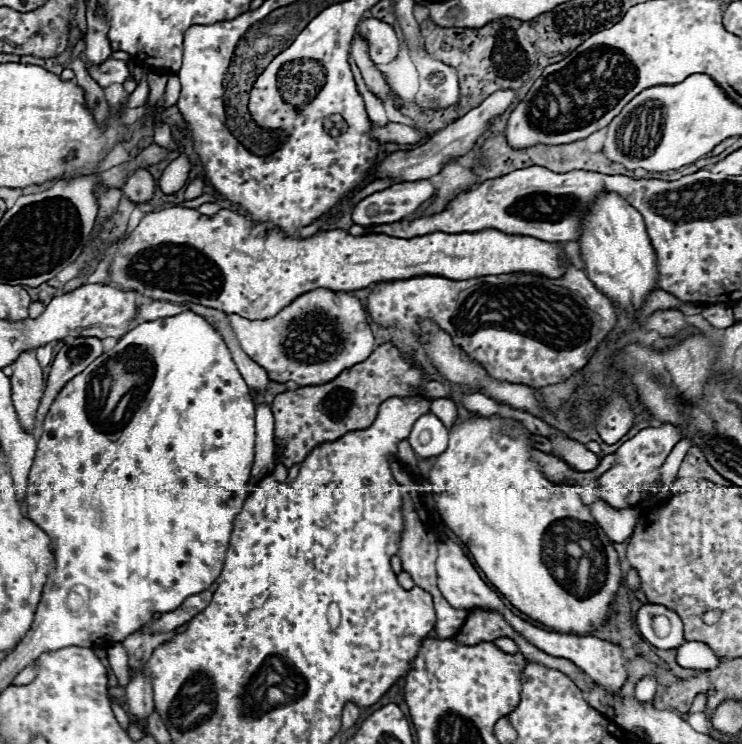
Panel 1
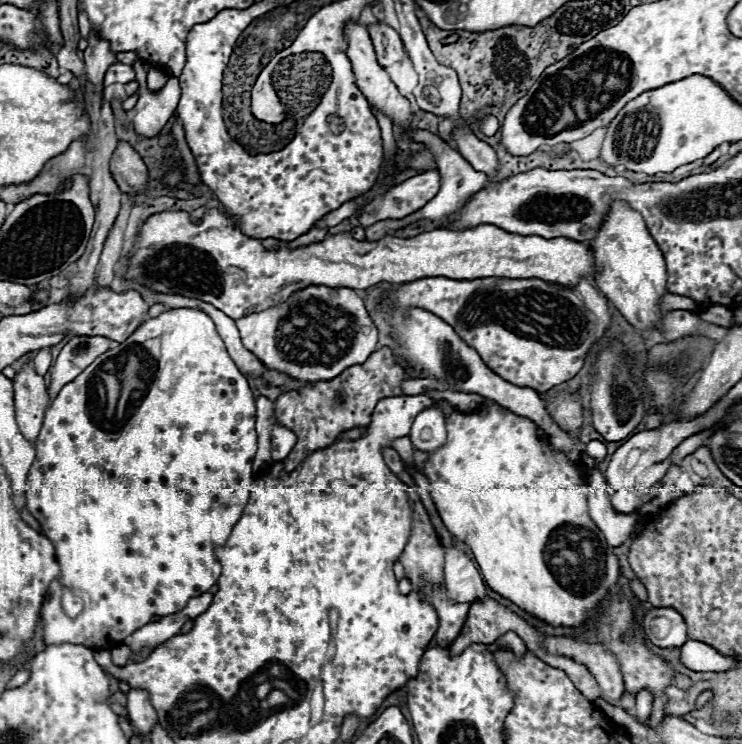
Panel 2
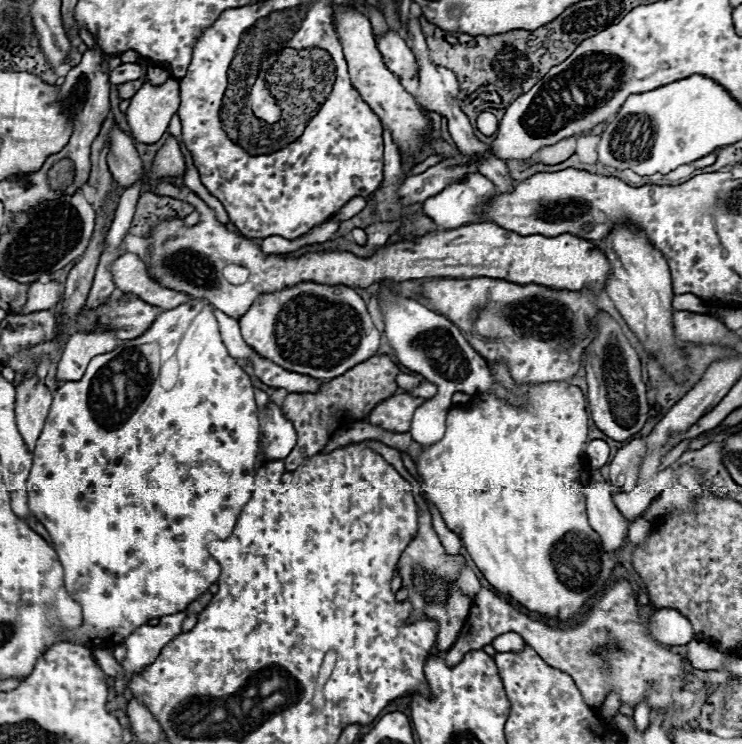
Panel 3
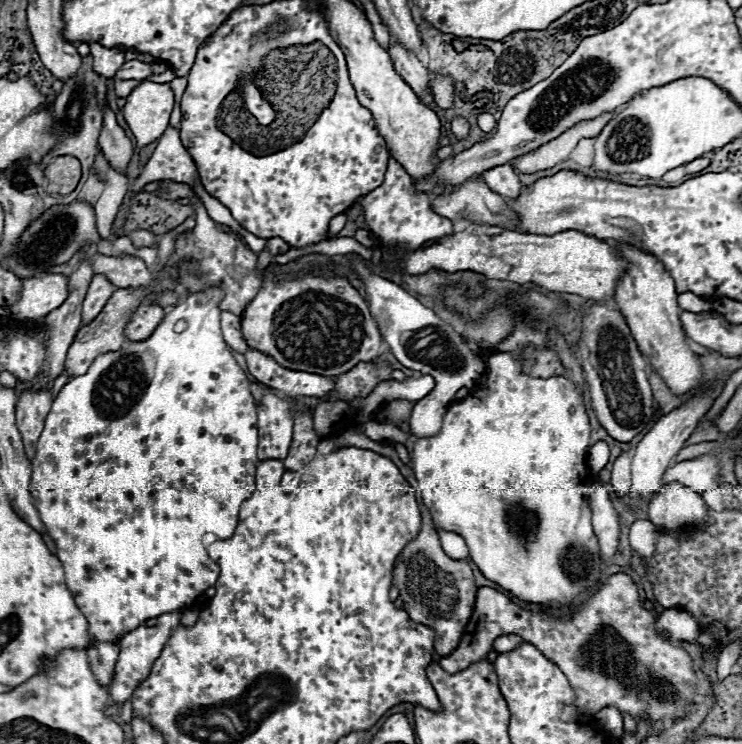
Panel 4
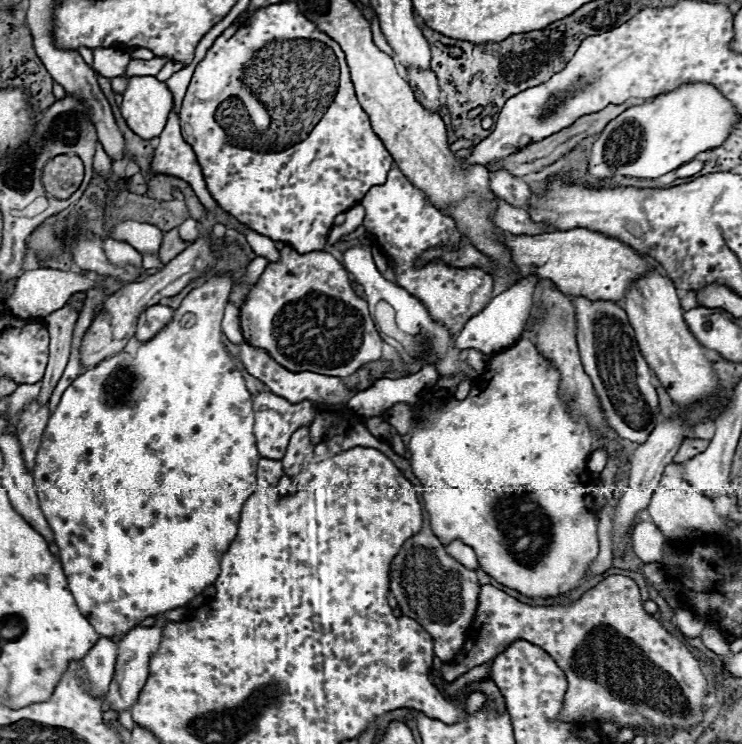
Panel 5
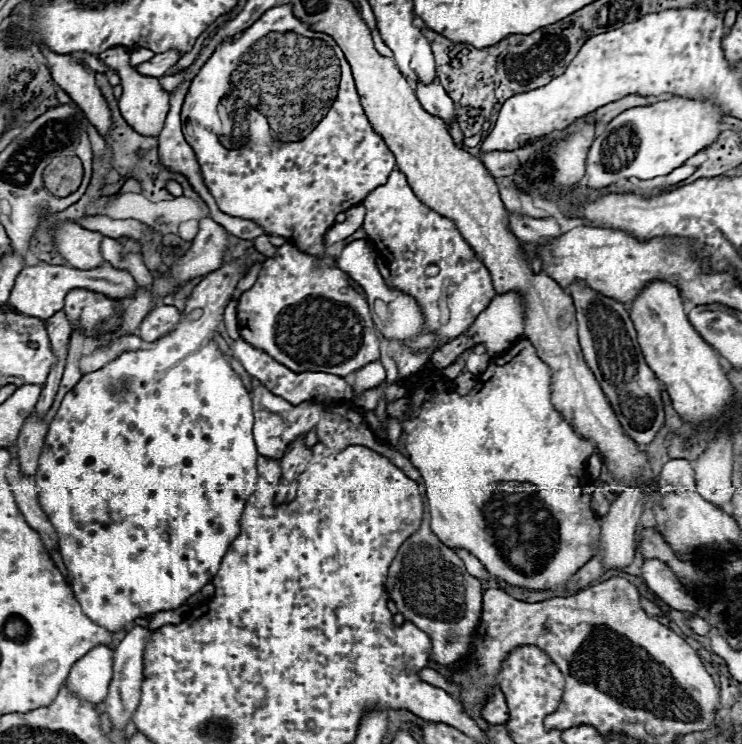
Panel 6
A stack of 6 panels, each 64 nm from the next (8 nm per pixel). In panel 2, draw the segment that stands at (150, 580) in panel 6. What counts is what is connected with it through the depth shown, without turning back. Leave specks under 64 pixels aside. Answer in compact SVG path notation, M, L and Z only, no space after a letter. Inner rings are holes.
M176 308L146 320L124 342L120 342L116 348L108 350L106 354L100 354L78 378L74 378L74 382L68 382L60 390L60 394L46 410L42 430L36 438L36 460L28 472L28 504L26 504L30 514L40 522L44 534L54 544L56 558L60 564L60 576L50 584L50 590L56 594L52 594L50 600L42 602L40 620L30 640L28 656L34 656L48 646L60 646L60 644L82 644L88 648L100 648L100 646L124 642L130 634L134 634L134 630L138 630L138 626L152 622L154 616L166 616L182 610L190 598L204 594L206 590L210 590L212 584L216 584L222 572L222 564L218 562L214 548L224 546L228 542L230 532L238 522L238 518L242 516L242 510L250 496L252 460L256 454L254 424L256 424L256 404L246 376L236 368L236 364L228 356L226 346L218 336L214 322L204 312L194 308ZM146 342L156 344L154 354L150 354L148 348L144 348ZM60 588L72 590L74 594L82 596L84 610L80 612L80 616L76 618L66 616L60 604L60 592L58 592Z

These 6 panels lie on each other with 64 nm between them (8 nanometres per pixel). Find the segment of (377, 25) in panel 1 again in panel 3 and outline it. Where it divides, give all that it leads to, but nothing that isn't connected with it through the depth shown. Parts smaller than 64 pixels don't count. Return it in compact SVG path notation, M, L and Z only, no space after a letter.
M386 30L382 36L376 36L376 46L384 58L384 64L392 72L402 76L414 76L418 72L410 46L396 30Z

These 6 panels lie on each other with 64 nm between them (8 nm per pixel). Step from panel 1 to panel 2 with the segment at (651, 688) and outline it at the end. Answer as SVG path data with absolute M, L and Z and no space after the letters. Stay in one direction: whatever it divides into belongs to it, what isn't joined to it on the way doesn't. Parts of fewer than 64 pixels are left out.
M642 688L636 694L636 718L640 722L644 722L650 716L650 712L652 712L652 700L654 700L654 694L648 688Z

